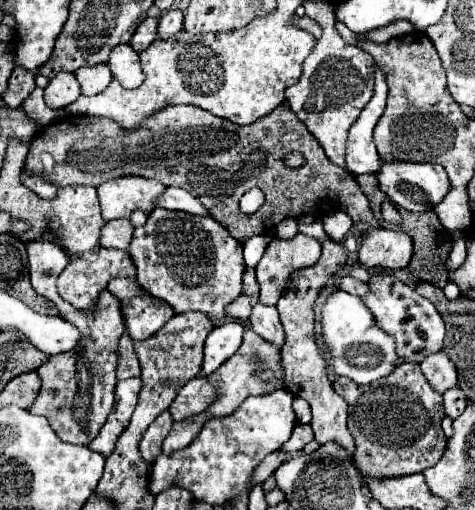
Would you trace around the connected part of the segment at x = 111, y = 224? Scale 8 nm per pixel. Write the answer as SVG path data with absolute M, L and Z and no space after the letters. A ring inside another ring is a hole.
M129 218L107 220L101 228L101 246L103 248L129 250L131 236L133 236L133 226L131 226Z

